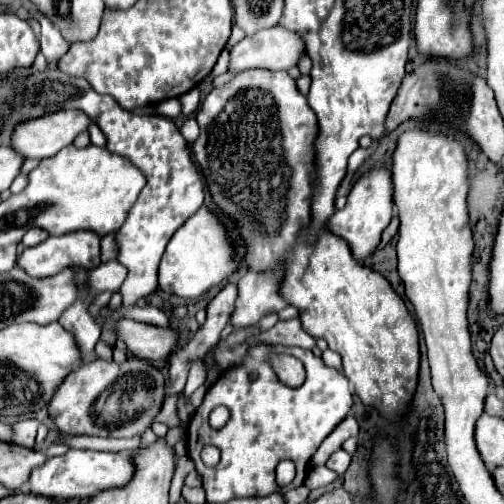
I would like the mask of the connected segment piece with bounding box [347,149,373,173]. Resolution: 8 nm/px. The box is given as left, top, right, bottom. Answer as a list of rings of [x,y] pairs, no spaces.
[[[357,149],[351,157],[349,157],[349,167],[347,167],[347,173],[355,173],[359,169],[359,165],[371,155],[373,149]]]

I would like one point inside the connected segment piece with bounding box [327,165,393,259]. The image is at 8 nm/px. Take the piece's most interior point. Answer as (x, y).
(369, 208)

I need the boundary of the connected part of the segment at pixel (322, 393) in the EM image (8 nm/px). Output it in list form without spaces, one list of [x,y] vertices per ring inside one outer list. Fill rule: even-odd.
[[[253,345],[253,347],[249,347],[243,363],[227,369],[217,379],[217,383],[207,391],[201,407],[195,411],[195,417],[191,417],[191,421],[189,421],[187,451],[189,451],[191,461],[195,463],[195,469],[203,477],[203,489],[207,495],[207,503],[225,503],[225,501],[231,501],[237,497],[263,497],[263,495],[269,495],[273,491],[287,493],[289,489],[303,485],[305,475],[307,475],[307,463],[309,463],[311,455],[317,451],[321,441],[335,429],[335,425],[349,415],[351,405],[353,405],[353,395],[351,395],[349,381],[345,379],[345,375],[327,367],[323,363],[323,359],[315,357],[311,351],[299,349],[299,347],[277,347],[277,345]],[[273,353],[277,353],[277,355],[287,353],[287,355],[293,355],[293,357],[303,361],[303,365],[307,369],[307,379],[301,387],[289,387],[277,379],[273,367],[269,365],[269,355],[273,355]],[[217,405],[225,405],[231,411],[231,419],[223,429],[213,429],[209,425],[209,413]],[[205,445],[215,445],[221,449],[221,461],[217,467],[203,465],[199,453]],[[283,459],[293,461],[297,467],[297,475],[287,487],[279,487],[275,483],[275,467]]]

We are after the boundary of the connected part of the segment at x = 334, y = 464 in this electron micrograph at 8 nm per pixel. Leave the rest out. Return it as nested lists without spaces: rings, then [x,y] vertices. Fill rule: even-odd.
[[[343,449],[335,451],[335,453],[327,459],[327,467],[333,469],[335,473],[339,473],[339,475],[343,475],[343,473],[347,471],[349,463],[351,463],[351,455],[349,455],[347,451],[343,451]]]

